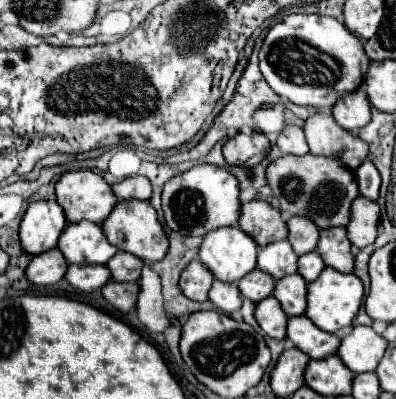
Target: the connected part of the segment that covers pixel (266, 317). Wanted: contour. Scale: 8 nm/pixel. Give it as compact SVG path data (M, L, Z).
M267 296L265 300L261 300L255 308L255 318L261 326L261 330L271 336L271 338L277 338L277 340L283 340L285 338L285 328L287 328L287 314L283 312L281 304L273 298L273 296Z

